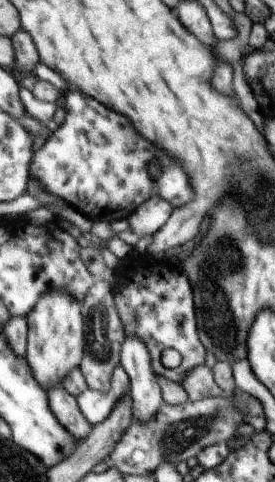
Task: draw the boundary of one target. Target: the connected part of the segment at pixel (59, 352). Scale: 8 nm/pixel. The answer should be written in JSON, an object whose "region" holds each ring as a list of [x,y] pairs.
{"region":[[[63,290],[45,294],[28,317],[29,338],[27,360],[35,378],[45,390],[54,390],[64,381],[71,371],[78,369],[84,353],[83,316],[80,303]]]}

